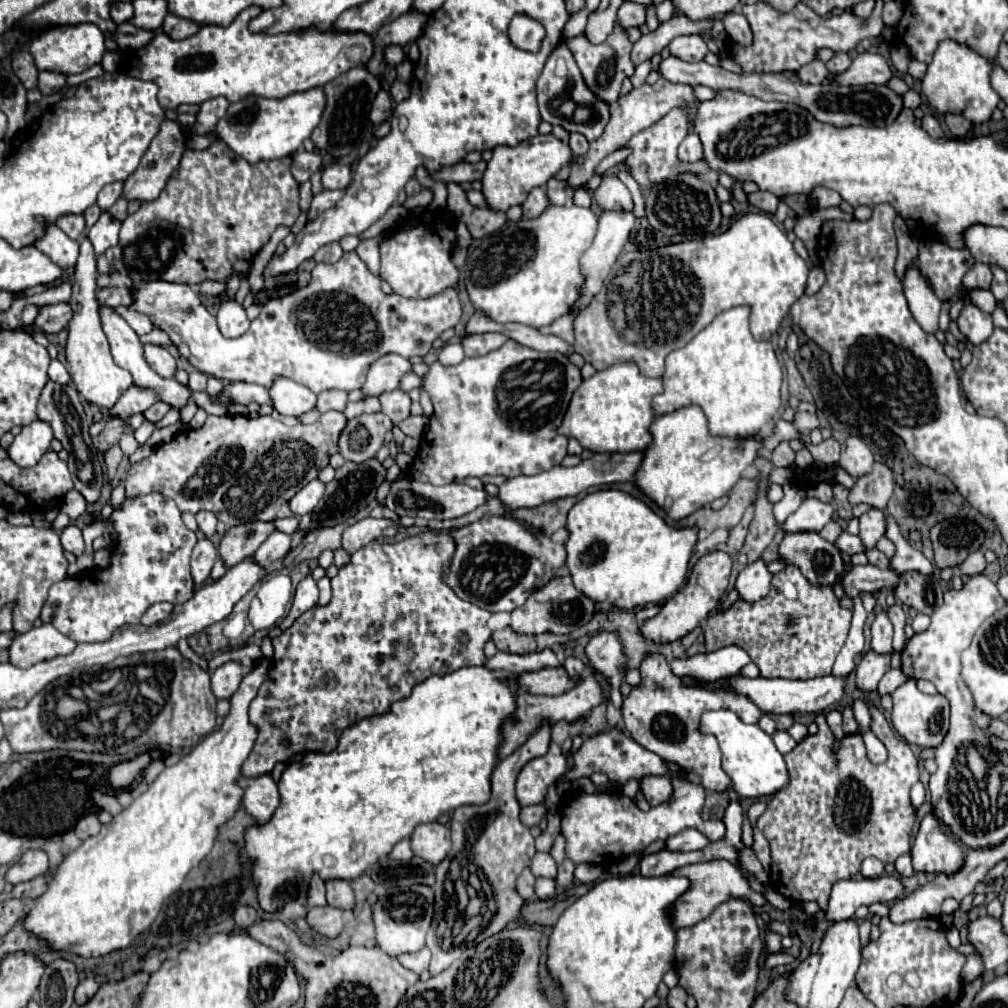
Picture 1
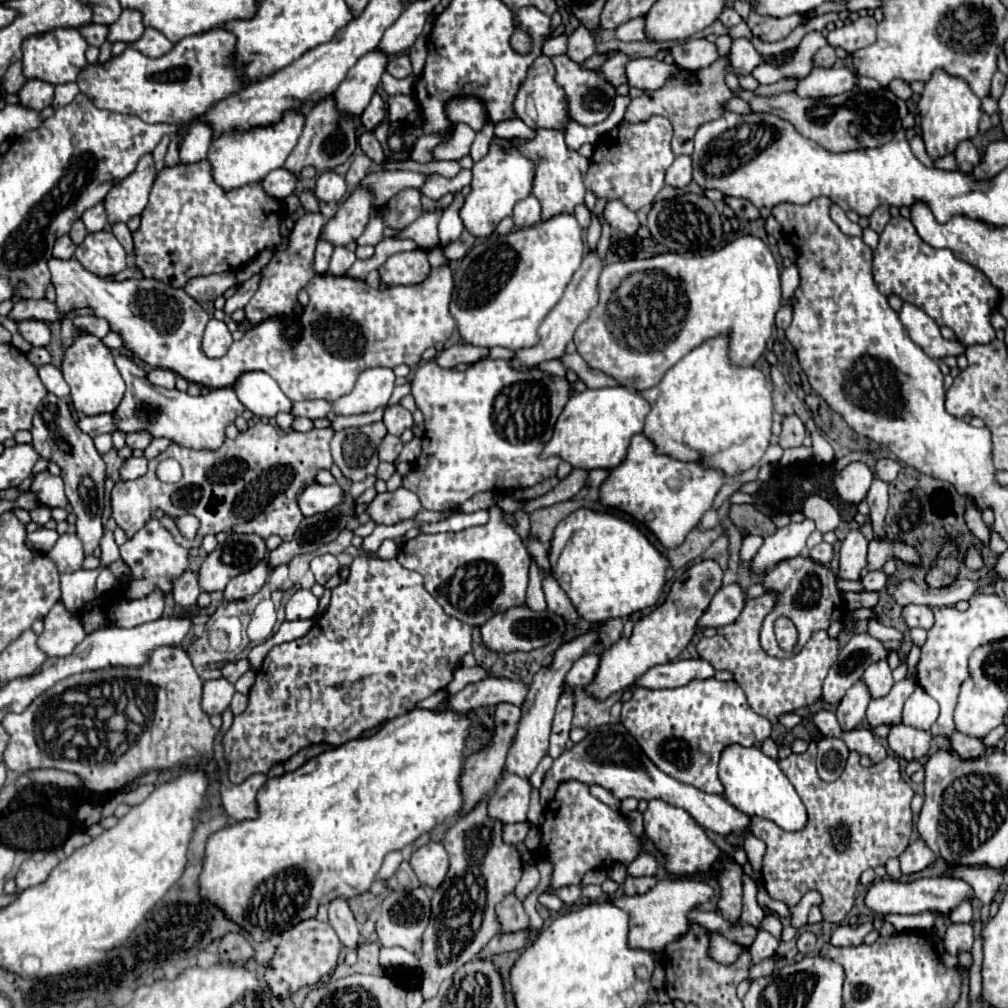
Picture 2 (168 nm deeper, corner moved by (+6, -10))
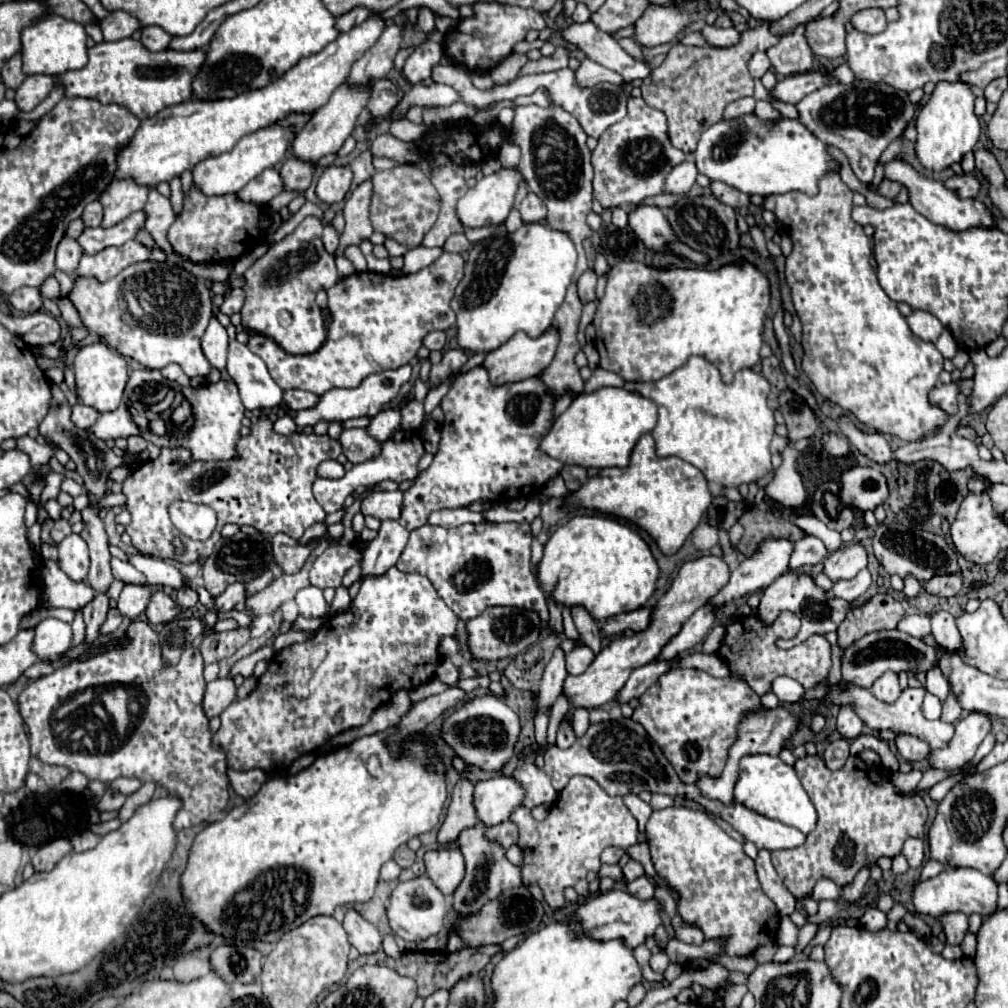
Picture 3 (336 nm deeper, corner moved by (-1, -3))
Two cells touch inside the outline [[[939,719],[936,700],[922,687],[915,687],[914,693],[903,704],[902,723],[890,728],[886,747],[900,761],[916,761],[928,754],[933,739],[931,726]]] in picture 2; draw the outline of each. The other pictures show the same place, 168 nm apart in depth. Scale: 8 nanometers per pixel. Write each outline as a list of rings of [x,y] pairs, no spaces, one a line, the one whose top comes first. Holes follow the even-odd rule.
[[[915,687],[914,693],[903,704],[903,718],[907,726],[931,730],[932,724],[939,719],[939,706],[936,700],[922,687]]]
[[[904,722],[890,728],[886,738],[886,747],[900,761],[916,761],[928,754],[933,739],[929,730],[907,726]]]

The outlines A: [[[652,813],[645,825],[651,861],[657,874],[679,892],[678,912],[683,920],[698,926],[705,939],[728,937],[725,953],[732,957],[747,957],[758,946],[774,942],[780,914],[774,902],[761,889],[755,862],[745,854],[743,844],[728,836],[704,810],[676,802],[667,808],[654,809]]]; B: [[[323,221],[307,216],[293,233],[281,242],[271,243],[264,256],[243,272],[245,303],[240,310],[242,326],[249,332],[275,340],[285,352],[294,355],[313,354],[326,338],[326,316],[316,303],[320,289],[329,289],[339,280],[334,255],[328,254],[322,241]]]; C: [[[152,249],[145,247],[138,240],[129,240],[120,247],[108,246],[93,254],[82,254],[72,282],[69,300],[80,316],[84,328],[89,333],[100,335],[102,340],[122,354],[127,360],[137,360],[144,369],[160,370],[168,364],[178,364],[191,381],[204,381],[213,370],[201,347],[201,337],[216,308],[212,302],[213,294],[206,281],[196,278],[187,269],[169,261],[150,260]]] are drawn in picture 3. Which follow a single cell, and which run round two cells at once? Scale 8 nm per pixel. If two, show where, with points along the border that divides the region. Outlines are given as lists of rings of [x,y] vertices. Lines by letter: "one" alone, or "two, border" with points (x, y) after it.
A: one
B: one
C: two, border (149, 260), (131, 263), (104, 281), (94, 276), (79, 275), (76, 277)

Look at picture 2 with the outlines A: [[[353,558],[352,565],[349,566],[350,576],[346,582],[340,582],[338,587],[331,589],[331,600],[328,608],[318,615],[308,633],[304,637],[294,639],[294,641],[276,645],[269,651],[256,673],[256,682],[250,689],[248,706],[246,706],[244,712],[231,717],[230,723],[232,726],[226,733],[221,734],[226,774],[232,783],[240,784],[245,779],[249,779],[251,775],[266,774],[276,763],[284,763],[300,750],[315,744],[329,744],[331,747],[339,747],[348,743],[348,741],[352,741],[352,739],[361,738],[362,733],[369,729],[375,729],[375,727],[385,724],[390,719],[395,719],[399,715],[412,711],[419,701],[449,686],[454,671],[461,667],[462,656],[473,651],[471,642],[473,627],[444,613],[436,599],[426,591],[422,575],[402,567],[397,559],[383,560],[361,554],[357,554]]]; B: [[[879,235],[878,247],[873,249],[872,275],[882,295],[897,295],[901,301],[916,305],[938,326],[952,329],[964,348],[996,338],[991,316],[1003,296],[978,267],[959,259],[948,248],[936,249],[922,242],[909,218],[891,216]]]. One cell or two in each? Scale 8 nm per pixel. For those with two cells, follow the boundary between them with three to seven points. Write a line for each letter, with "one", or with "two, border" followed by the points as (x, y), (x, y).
A: one
B: one

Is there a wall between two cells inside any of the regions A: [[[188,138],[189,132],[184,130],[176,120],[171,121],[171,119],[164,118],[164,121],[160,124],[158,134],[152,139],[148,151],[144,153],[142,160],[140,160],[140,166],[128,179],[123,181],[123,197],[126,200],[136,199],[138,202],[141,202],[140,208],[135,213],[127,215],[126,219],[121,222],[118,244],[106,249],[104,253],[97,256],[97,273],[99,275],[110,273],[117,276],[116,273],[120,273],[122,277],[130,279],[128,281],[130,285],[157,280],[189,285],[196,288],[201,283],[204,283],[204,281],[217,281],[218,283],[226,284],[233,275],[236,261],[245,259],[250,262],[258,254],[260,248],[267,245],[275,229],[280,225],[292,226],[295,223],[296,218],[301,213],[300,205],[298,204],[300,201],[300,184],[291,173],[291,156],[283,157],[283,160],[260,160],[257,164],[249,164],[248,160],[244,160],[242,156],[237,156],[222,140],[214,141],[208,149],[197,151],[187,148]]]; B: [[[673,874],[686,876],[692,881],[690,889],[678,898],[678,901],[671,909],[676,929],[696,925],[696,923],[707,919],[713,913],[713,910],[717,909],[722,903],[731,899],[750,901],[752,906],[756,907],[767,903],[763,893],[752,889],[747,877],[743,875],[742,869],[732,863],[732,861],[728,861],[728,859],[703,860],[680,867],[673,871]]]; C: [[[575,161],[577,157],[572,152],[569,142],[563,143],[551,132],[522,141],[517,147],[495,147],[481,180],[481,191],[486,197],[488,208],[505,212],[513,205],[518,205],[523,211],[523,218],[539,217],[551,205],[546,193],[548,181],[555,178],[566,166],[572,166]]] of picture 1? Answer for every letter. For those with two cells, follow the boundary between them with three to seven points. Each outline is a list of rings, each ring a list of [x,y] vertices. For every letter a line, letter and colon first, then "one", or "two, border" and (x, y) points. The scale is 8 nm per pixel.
A: two, border (187, 148), (180, 157), (178, 168), (168, 179), (159, 194), (152, 200), (141, 202)
B: one
C: two, border (545, 188), (536, 186), (521, 205)

